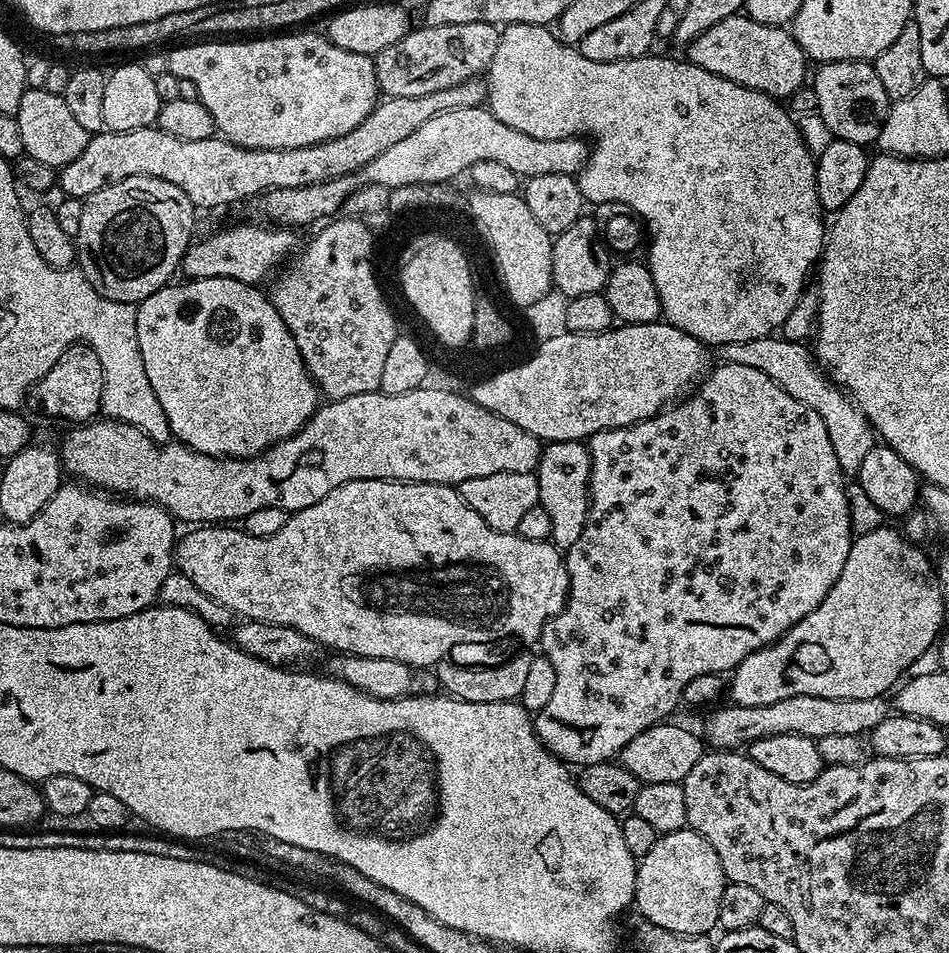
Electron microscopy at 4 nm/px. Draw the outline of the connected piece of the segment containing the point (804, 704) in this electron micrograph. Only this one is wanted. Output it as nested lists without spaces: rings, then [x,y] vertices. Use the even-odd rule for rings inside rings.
[[[798,694],[794,698],[782,698],[782,702],[770,702],[770,706],[717,707],[708,716],[702,736],[713,749],[740,750],[758,738],[774,734],[802,734],[817,742],[832,740],[835,736],[860,736],[871,733],[878,722],[890,714],[890,704],[884,696],[874,698],[814,698],[810,694]]]

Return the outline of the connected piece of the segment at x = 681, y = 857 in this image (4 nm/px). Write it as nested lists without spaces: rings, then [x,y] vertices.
[[[685,826],[679,828],[677,832],[663,833],[654,842],[654,846],[650,850],[650,854],[639,857],[636,866],[636,895],[634,897],[635,911],[640,911],[639,914],[643,919],[649,920],[654,926],[658,926],[667,932],[675,932],[678,936],[708,936],[711,933],[711,928],[715,929],[718,925],[718,905],[722,903],[722,890],[725,886],[724,871],[722,870],[722,862],[718,862],[718,854],[714,854],[714,846],[710,846],[710,842],[706,842],[706,838],[702,838],[702,834],[692,831],[691,828]]]

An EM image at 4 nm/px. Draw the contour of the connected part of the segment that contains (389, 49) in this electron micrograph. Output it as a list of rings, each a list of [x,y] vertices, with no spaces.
[[[454,22],[450,26],[424,24],[413,27],[398,42],[394,42],[394,46],[386,46],[386,50],[374,57],[380,91],[384,96],[416,98],[418,94],[434,94],[434,90],[446,90],[450,86],[477,79],[481,74],[487,73],[494,58],[494,50],[498,50],[500,34],[501,29],[497,25],[486,22]]]

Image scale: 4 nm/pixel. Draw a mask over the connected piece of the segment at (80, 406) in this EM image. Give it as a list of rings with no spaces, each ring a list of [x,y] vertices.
[[[82,342],[65,345],[54,366],[48,368],[46,374],[40,376],[28,392],[26,404],[34,410],[40,408],[50,416],[68,420],[70,424],[87,423],[95,419],[101,411],[103,384],[102,364],[93,348]]]

